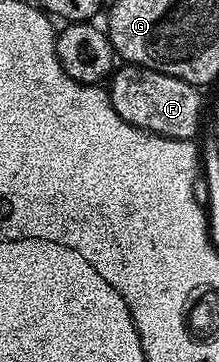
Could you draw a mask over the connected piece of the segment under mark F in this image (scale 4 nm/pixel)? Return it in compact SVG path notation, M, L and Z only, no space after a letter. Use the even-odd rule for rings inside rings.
M122 64L115 69L108 82L108 93L112 108L128 124L139 126L153 134L163 134L166 138L195 137L198 121L202 118L202 98L199 87L188 84L176 76L156 72L152 68Z

